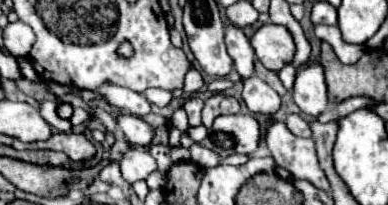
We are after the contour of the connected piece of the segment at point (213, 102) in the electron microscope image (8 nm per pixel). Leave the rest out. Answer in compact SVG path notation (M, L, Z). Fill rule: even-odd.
M214 93L202 109L202 125L212 127L212 121L220 115L228 115L228 113L238 113L240 111L240 103L234 97L226 97L222 93Z

